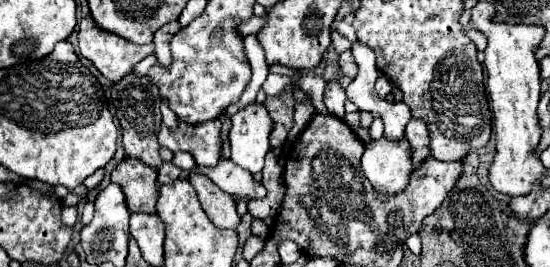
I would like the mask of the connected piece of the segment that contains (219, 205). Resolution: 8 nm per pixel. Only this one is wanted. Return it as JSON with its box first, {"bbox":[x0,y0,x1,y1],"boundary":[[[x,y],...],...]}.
{"bbox":[187,168,241,228],"boundary":[[[193,168],[189,172],[187,180],[191,180],[191,186],[195,188],[195,192],[199,196],[203,212],[209,216],[209,220],[217,228],[237,228],[241,218],[235,210],[235,202],[233,202],[231,194],[217,188],[205,174],[197,172],[197,168]]]}

